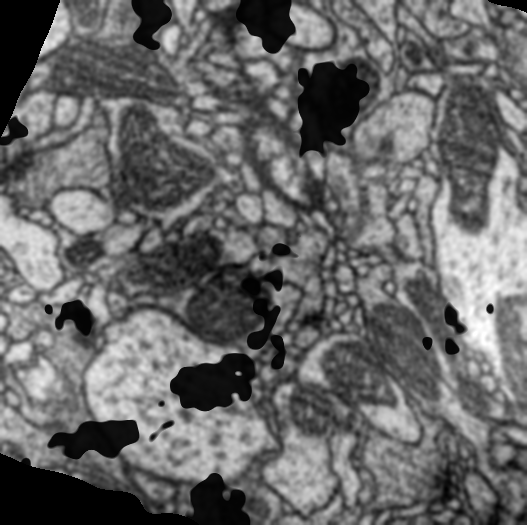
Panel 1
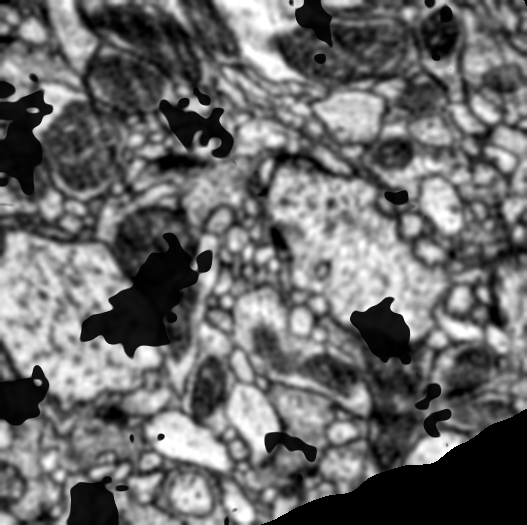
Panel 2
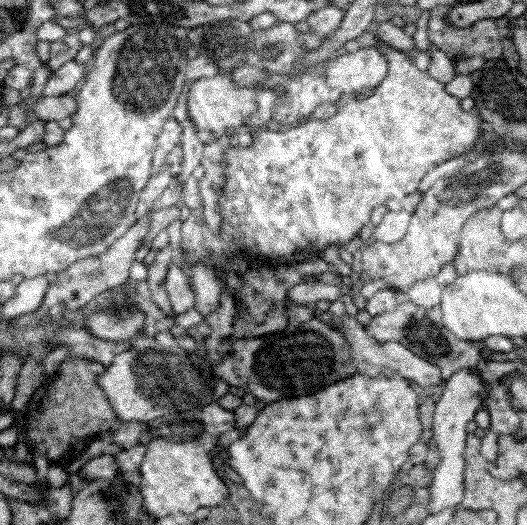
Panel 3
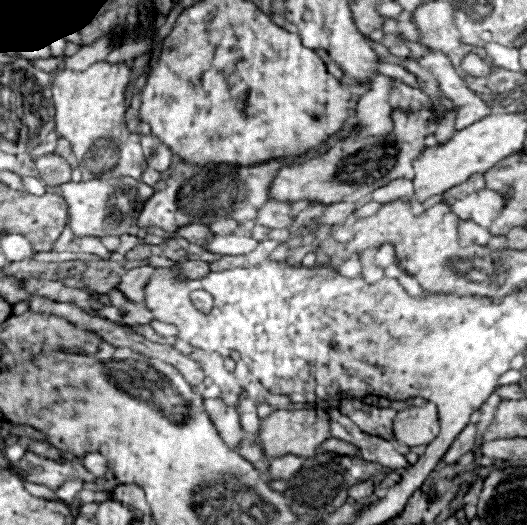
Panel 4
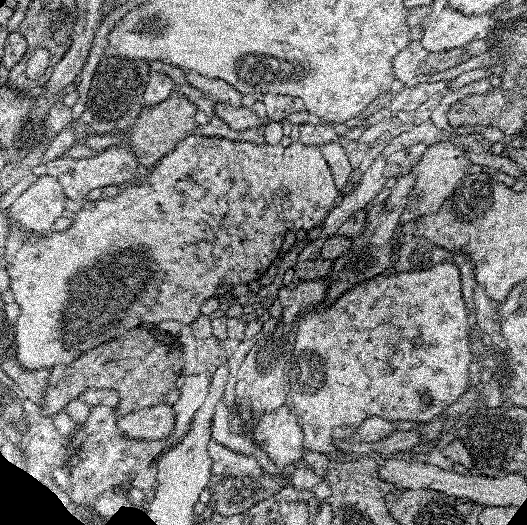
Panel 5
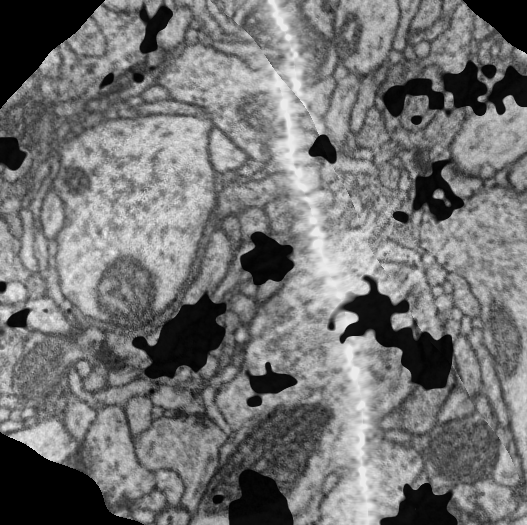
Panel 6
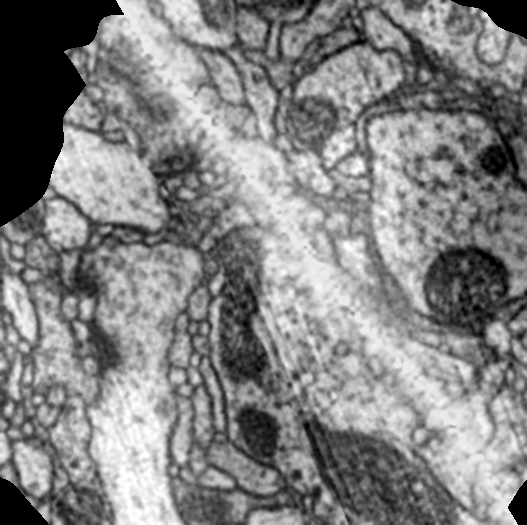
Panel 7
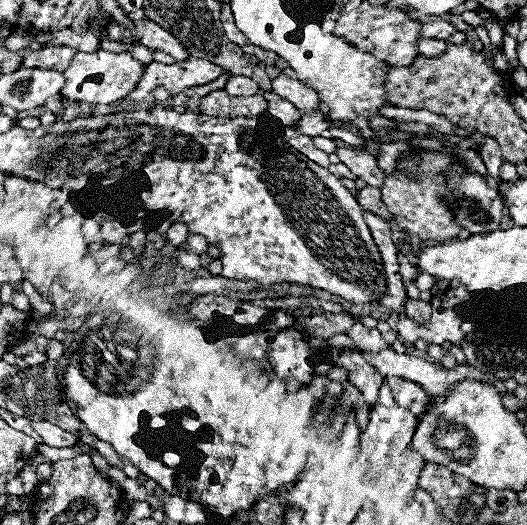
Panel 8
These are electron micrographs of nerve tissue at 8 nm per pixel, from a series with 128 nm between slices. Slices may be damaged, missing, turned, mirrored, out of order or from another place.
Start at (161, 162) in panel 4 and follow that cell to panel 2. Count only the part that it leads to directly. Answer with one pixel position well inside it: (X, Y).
(68, 223)

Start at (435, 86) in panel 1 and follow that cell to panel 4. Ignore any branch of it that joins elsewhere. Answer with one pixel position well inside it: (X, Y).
(284, 465)

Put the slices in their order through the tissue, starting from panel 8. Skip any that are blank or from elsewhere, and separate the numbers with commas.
8, 7, 6, 5, 4, 3, 2, 1

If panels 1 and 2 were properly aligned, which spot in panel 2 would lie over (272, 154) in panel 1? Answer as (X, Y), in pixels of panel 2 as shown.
(320, 218)

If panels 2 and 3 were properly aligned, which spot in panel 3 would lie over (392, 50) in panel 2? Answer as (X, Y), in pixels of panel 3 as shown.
(152, 45)

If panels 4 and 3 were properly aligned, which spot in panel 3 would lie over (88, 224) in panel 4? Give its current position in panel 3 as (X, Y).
(141, 369)

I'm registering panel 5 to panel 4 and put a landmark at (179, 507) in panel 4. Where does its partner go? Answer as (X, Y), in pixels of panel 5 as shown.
(210, 0)

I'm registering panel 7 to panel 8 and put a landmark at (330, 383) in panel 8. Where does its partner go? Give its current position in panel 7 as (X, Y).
(304, 152)

